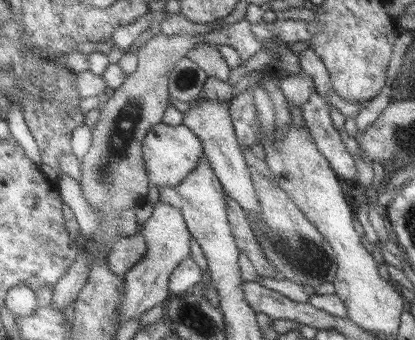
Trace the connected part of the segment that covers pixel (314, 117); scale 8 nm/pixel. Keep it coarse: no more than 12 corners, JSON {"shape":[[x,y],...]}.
{"shape":[[318,93],[303,118],[341,179],[357,185],[356,160]]}

